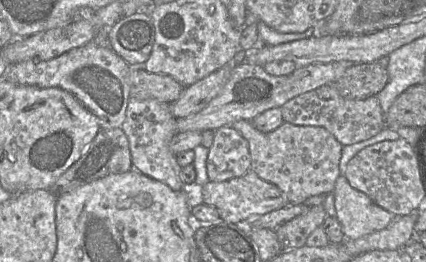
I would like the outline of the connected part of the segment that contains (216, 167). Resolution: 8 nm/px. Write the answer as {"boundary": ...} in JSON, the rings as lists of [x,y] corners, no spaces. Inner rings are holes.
{"boundary":[[[230,126],[214,131],[206,169],[210,181],[222,182],[246,174],[251,167],[247,140]]]}

